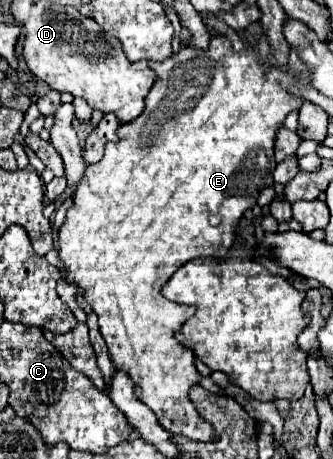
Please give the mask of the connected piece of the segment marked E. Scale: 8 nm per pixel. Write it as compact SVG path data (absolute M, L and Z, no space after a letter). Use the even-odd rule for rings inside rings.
M212 36L212 42L210 42L210 48L204 52L204 50L194 50L194 48L182 48L178 56L172 56L168 58L168 62L162 62L162 64L156 64L152 62L152 68L156 70L156 74L160 76L160 80L154 84L154 88L150 90L148 98L146 98L146 110L132 122L128 124L122 124L118 130L116 130L116 136L118 136L118 142L108 142L106 144L106 150L104 150L104 156L100 162L92 164L86 168L76 192L74 192L74 198L72 198L72 206L68 210L68 216L64 220L64 224L60 226L58 230L58 256L66 268L66 274L64 274L64 280L66 282L74 282L86 302L92 306L92 310L98 314L98 324L100 324L100 332L108 344L108 354L114 362L114 366L118 370L124 370L132 382L134 382L134 394L138 396L140 402L144 402L156 416L158 416L158 422L170 432L170 434L182 434L190 440L198 440L198 442L210 442L214 438L214 428L204 422L198 414L198 410L194 408L194 404L190 402L188 398L188 392L194 384L200 382L200 374L194 366L194 354L186 348L182 348L176 338L174 338L174 332L196 312L196 308L192 306L182 306L182 304L174 304L170 302L168 298L162 296L162 286L170 280L170 276L182 266L186 264L188 260L192 258L198 258L198 256L226 256L226 252L230 250L232 242L234 242L234 230L236 230L236 224L238 220L242 218L244 210L248 210L250 206L256 204L256 198L258 194L274 184L272 180L272 172L276 168L276 160L274 160L274 138L276 138L276 132L278 128L282 126L284 118L292 112L292 110L298 110L300 104L302 104L302 98L296 98L296 96L290 96L290 92L286 90L288 86L292 84L310 84L310 76L308 76L308 70L306 66L298 60L298 54L296 50L292 48L290 52L290 68L296 68L300 70L300 76L290 76L288 72L284 70L278 70L274 66L268 66L268 72L264 72L266 68L258 64L256 60L256 54L252 50L252 44L248 44L244 40L246 48L244 52L234 52L230 42L226 42L226 38L218 38L218 36ZM212 216L218 216L218 224L214 220L214 224L210 222Z

